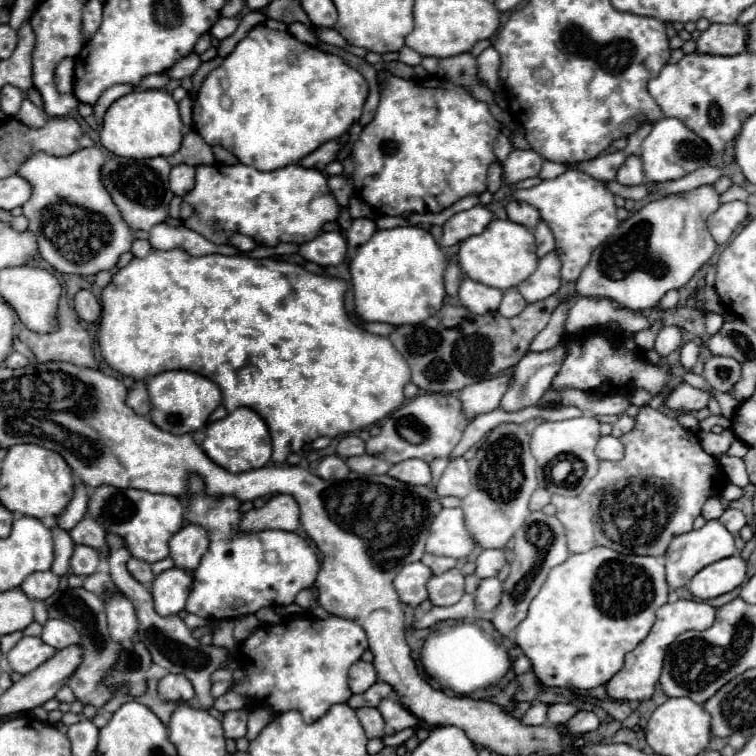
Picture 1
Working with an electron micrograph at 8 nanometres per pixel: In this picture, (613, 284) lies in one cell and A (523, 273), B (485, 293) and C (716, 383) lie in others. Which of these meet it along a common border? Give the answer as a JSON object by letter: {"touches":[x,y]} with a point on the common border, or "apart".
{"A":"apart","B":"apart","C":"apart"}

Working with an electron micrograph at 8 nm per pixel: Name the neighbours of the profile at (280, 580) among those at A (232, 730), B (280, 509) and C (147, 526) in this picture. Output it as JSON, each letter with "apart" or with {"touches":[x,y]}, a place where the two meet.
{"A":"apart","B":{"touches":[262,530]},"C":{"touches":[183,512]}}

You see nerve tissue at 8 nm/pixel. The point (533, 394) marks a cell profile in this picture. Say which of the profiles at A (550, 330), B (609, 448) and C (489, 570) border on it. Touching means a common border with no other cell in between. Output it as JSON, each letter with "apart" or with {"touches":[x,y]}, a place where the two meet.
{"A":{"touches":[545,349]},"B":"apart","C":"apart"}

